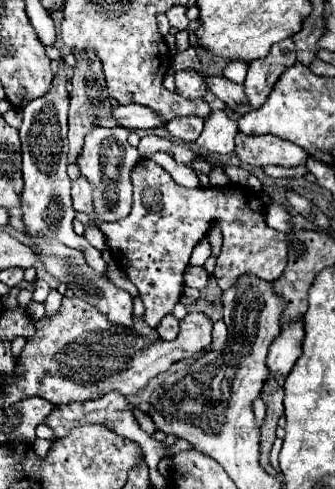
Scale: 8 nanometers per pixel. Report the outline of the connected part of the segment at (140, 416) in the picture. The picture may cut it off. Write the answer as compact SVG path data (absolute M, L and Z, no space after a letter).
M133 407L133 415L137 417L137 421L139 421L139 425L141 425L141 429L143 429L145 433L153 435L153 433L157 431L157 427L155 427L155 425L153 425L153 421L151 421L151 417L149 417L149 415L145 415L145 413L141 413L137 407Z

